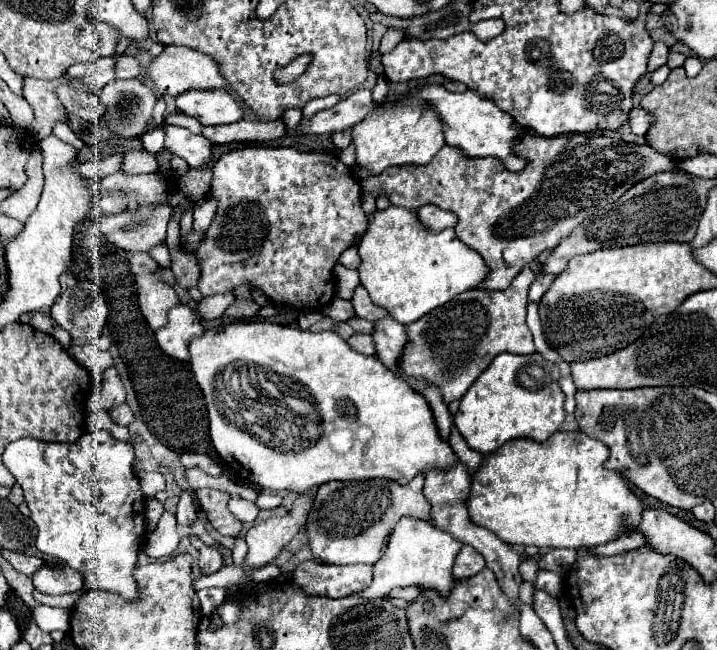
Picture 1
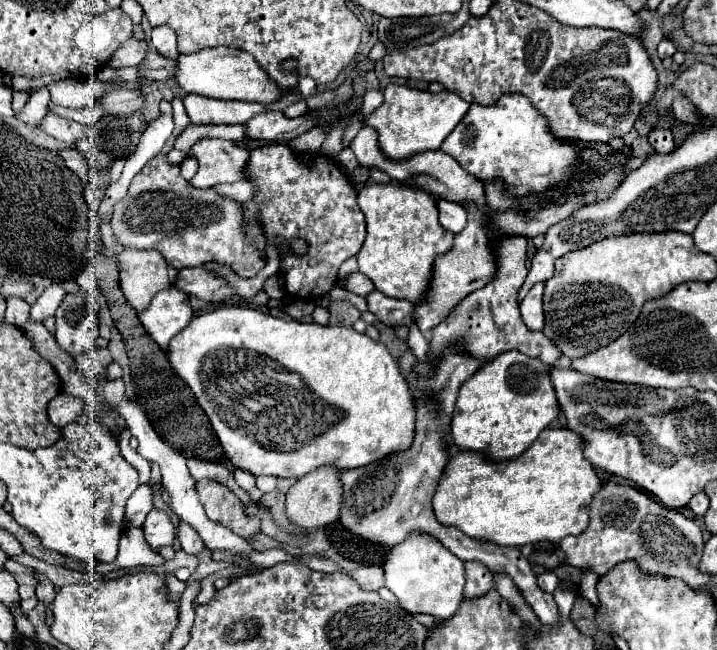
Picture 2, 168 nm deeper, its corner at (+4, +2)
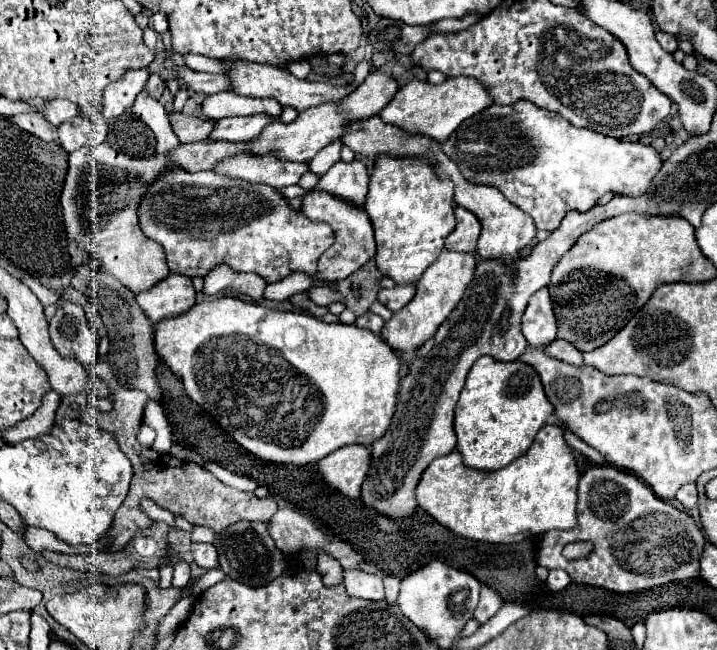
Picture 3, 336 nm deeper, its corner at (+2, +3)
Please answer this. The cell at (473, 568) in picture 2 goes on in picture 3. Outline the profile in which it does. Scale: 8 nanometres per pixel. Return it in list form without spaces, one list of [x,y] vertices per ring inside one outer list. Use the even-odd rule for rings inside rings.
[[[482,586],[482,592],[480,592],[480,602],[478,602],[478,608],[474,612],[474,618],[484,624],[486,620],[490,620],[498,608],[502,608],[502,598],[498,596],[496,590],[492,590],[490,586]]]

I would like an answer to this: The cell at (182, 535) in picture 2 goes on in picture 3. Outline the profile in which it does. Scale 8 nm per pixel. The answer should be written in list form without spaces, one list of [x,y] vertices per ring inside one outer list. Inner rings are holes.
[[[192,544],[192,554],[194,554],[194,562],[202,568],[218,568],[218,552],[212,544]]]

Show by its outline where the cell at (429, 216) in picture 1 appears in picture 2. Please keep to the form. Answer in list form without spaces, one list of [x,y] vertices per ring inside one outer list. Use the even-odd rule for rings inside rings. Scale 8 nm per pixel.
[[[440,199],[436,203],[438,207],[438,215],[440,215],[440,223],[444,229],[452,231],[452,233],[458,233],[464,229],[466,225],[466,211],[460,203],[454,203],[454,201],[446,201],[446,199]]]

